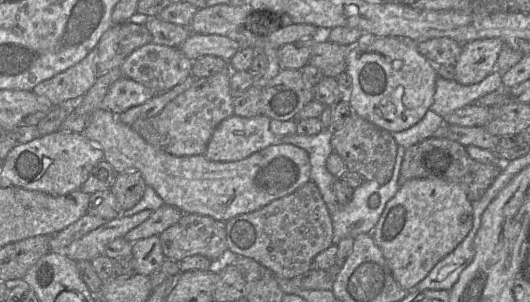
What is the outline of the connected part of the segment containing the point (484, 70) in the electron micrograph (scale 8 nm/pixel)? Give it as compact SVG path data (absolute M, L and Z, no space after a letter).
M491 38L461 45L461 54L454 64L454 80L462 85L474 85L494 71L499 53L505 43L499 38Z

